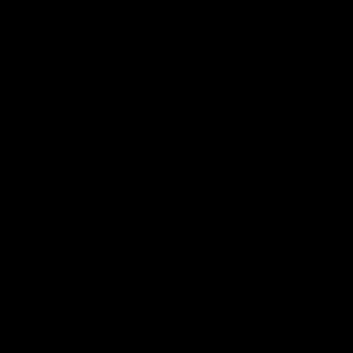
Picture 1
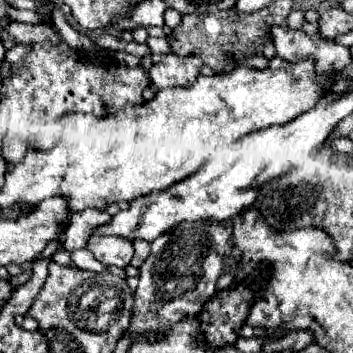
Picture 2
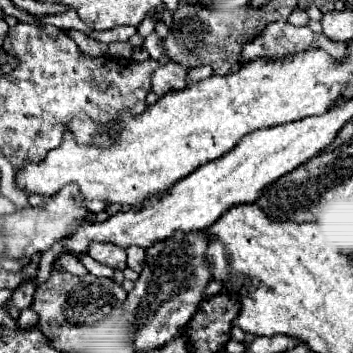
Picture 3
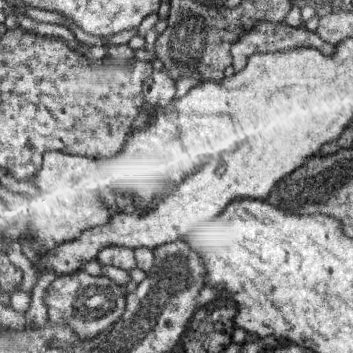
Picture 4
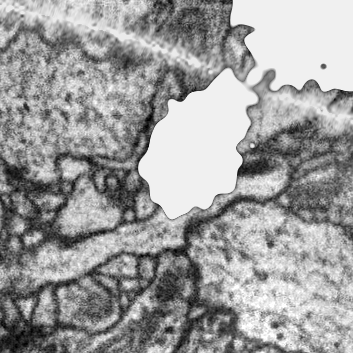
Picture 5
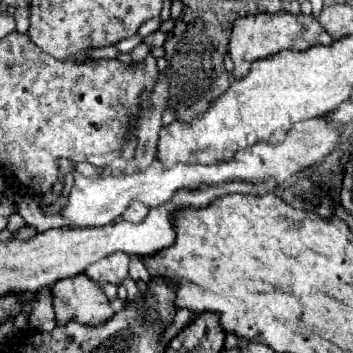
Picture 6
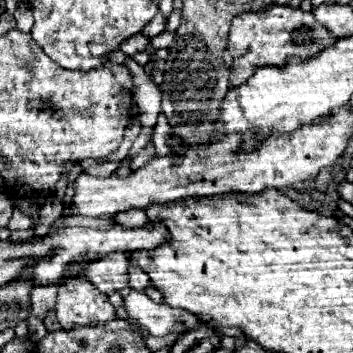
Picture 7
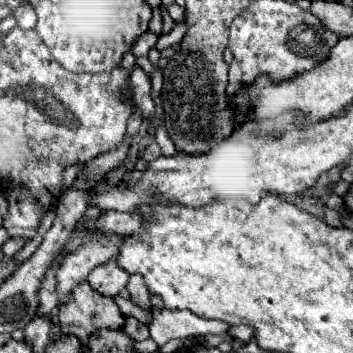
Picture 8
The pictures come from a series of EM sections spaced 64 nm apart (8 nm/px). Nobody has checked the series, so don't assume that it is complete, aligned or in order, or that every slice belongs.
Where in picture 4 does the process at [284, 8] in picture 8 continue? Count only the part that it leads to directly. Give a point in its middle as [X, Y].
[270, 37]

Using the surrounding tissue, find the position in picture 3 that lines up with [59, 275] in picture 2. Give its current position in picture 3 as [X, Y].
[54, 274]

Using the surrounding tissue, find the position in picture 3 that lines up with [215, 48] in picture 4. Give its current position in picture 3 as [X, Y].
[220, 46]

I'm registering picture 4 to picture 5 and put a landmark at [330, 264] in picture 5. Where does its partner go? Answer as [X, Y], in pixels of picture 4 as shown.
[328, 259]

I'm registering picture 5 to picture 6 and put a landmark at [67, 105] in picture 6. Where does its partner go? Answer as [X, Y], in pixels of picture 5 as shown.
[74, 108]

